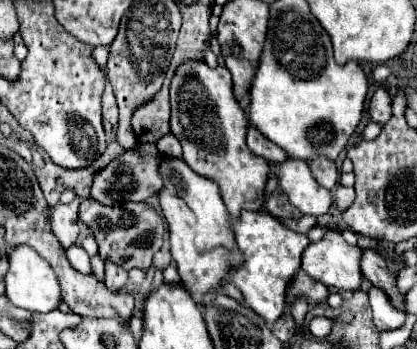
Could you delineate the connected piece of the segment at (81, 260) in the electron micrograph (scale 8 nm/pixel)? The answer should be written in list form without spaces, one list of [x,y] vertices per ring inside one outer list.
[[[70,246],[70,248],[66,250],[66,258],[68,258],[70,266],[74,266],[78,272],[82,272],[82,274],[92,273],[90,260],[88,260],[88,254],[84,252],[84,248],[80,248],[80,246]]]

